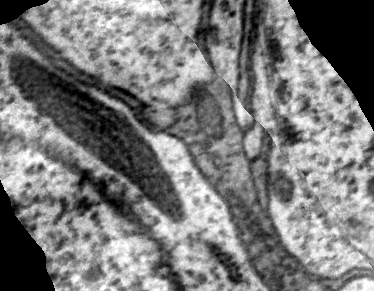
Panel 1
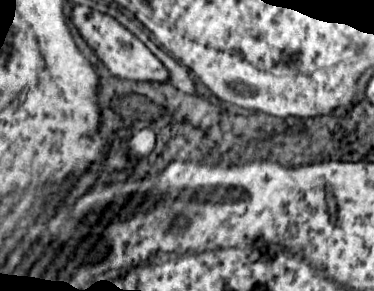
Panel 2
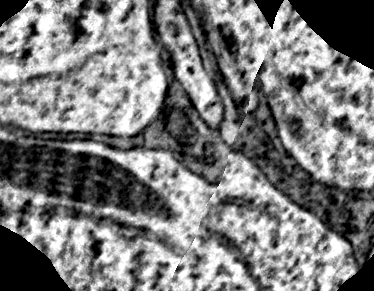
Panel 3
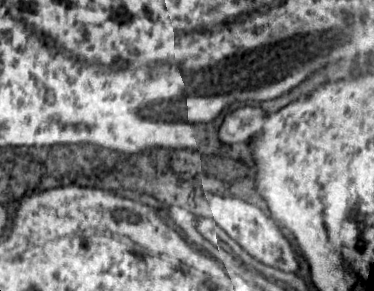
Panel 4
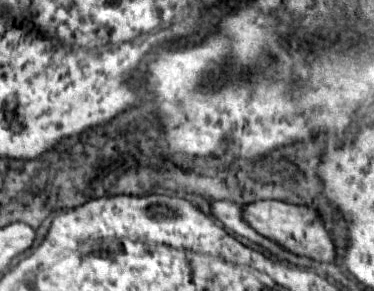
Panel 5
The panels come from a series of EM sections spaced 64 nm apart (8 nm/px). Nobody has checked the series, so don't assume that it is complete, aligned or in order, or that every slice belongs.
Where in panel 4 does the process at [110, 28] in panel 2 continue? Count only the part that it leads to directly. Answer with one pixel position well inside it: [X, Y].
[244, 222]

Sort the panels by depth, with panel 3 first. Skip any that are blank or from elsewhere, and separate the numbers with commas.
3, 1, 4, 2, 5

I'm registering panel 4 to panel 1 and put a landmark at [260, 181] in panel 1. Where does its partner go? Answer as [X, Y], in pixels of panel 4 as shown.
[134, 199]

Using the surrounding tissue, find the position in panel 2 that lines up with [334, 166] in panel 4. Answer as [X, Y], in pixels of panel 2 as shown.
[38, 110]

